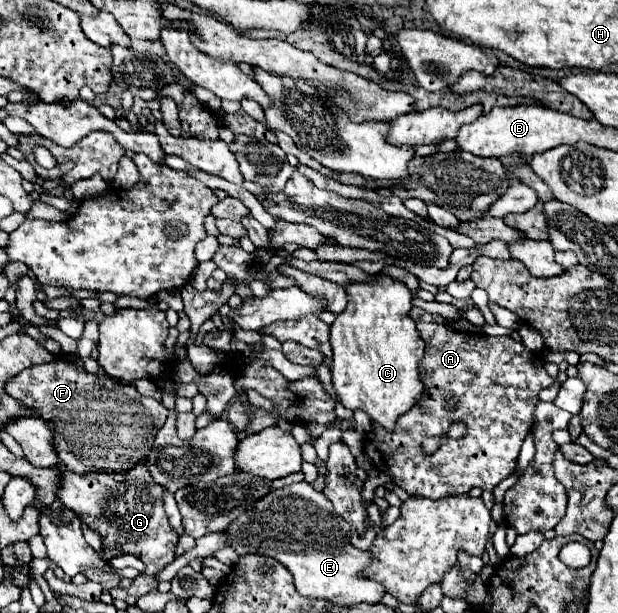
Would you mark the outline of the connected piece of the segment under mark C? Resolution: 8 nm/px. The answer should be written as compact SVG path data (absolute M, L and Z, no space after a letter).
M382 272L374 276L374 282L350 282L344 286L344 290L348 294L348 306L342 314L336 316L334 324L330 326L330 342L334 350L334 388L346 408L362 408L370 416L370 420L382 424L386 430L394 430L398 416L410 410L416 398L422 394L418 364L424 354L424 340L420 338L416 324L410 318L412 292L406 288L404 282L394 280Z

